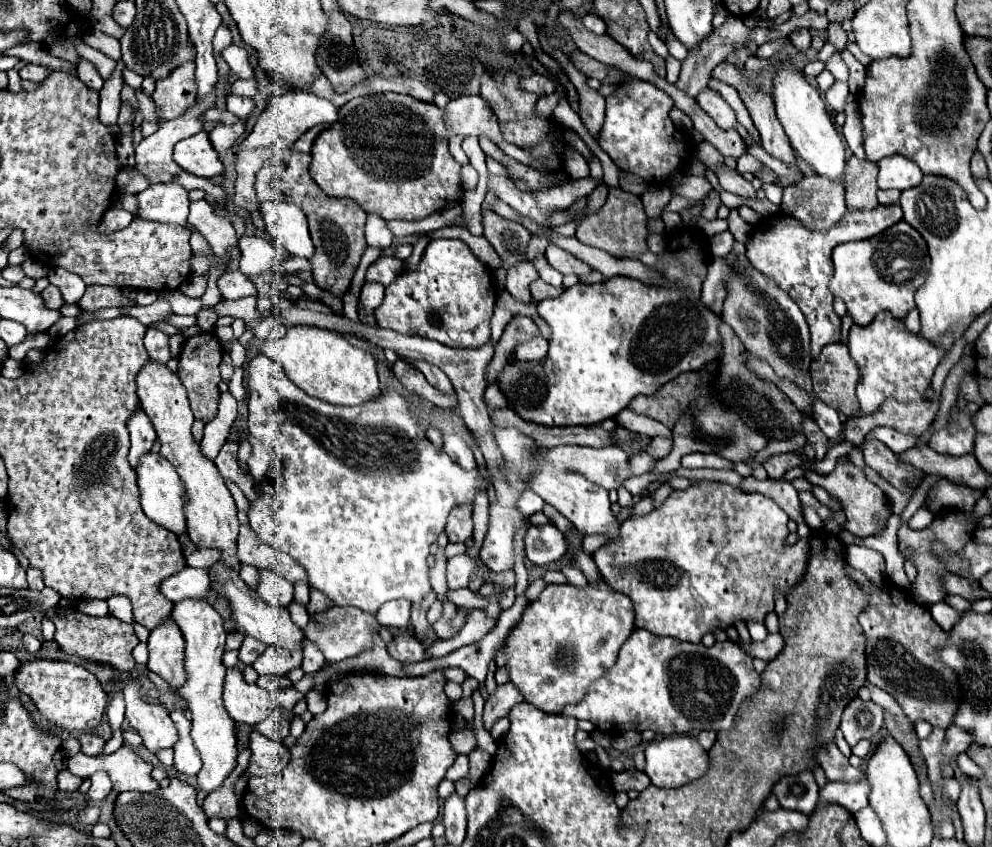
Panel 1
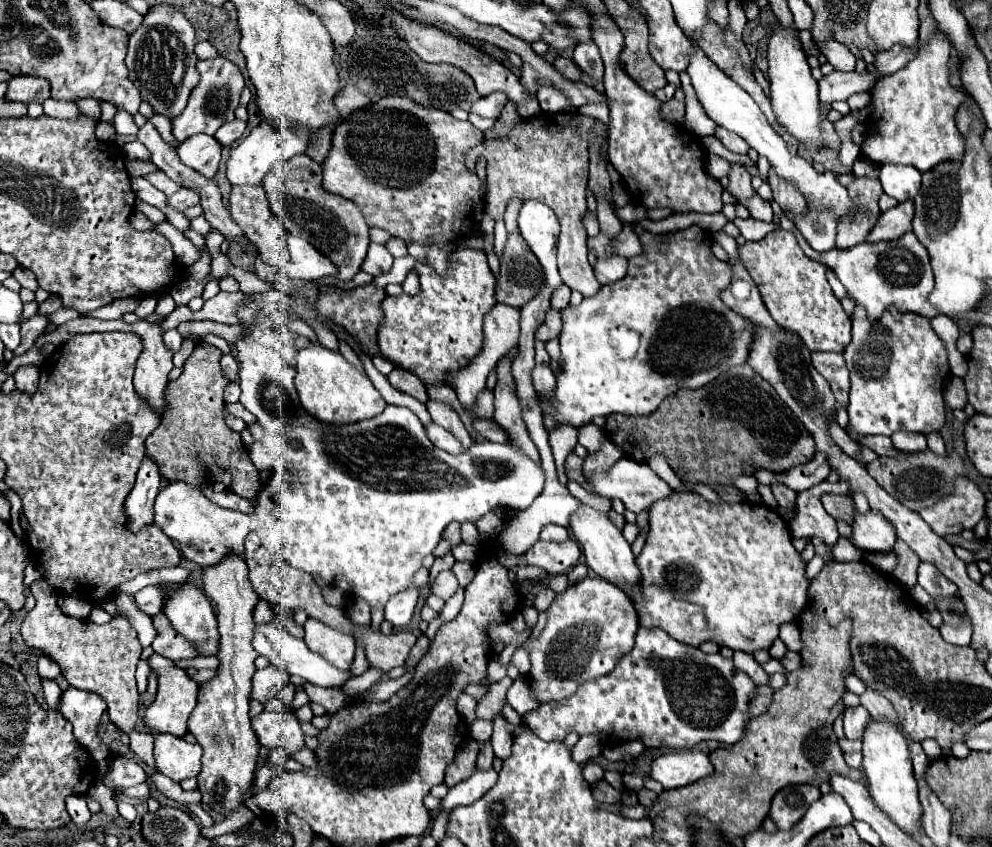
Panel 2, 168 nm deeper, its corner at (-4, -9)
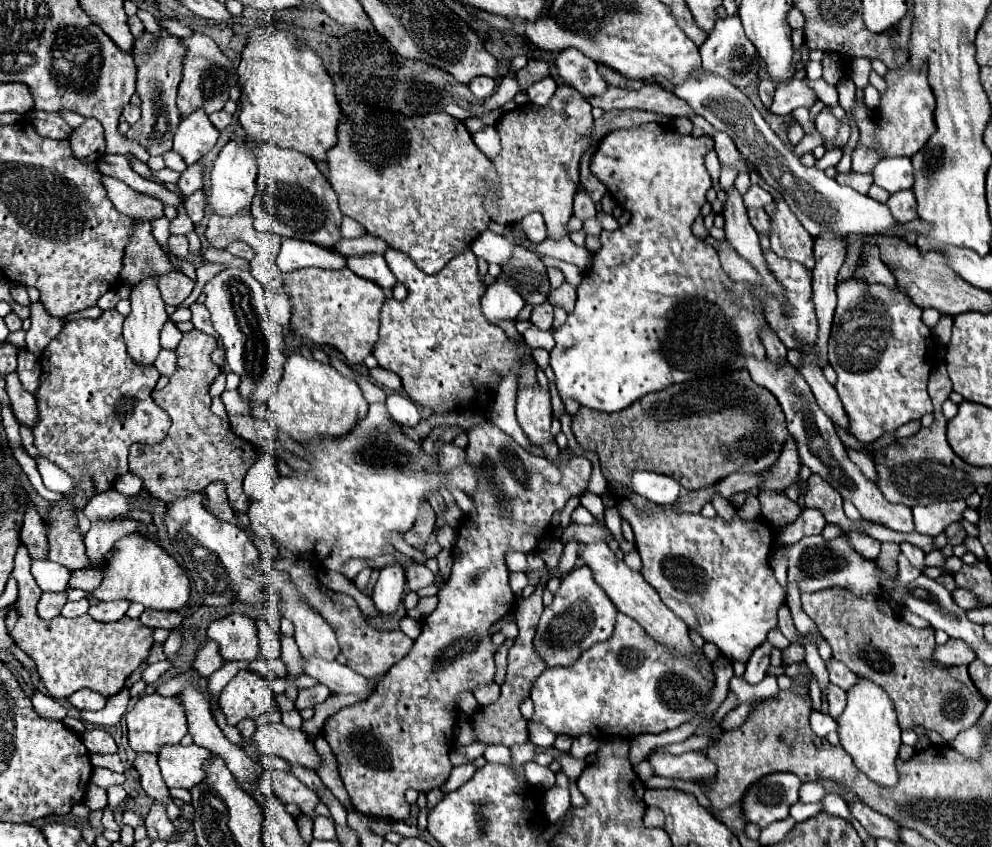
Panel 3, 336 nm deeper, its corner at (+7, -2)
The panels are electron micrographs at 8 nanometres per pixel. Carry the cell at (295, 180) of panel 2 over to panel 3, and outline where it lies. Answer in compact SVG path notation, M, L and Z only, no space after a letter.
M264 145L256 149L258 153L258 177L256 195L252 199L254 227L258 231L276 233L280 237L308 239L320 247L336 249L342 241L340 223L342 211L338 207L338 195L318 171L316 163L294 149L280 149L274 145Z

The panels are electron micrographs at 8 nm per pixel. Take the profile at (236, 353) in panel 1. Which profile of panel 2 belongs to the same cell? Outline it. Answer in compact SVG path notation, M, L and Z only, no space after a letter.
M230 382L224 390L224 401L226 403L235 403L239 401L241 389L238 382Z

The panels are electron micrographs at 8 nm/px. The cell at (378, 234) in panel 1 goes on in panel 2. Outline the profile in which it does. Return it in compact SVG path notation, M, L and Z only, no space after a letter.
M371 244L367 258L361 264L361 270L371 276L379 276L389 272L391 266L393 266L393 256L387 252L387 248L383 244Z

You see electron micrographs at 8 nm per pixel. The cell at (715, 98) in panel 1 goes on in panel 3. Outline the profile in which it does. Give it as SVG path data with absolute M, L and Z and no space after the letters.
M716 131L716 135L712 139L714 139L714 151L718 153L718 159L722 165L732 165L738 171L748 171L748 163L742 159L734 141L726 133Z

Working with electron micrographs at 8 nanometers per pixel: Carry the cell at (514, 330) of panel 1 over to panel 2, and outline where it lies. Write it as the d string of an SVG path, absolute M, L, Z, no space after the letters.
M547 310L547 318L543 320L543 324L537 328L535 338L541 342L547 342L551 338L557 338L559 332L563 328L563 320L561 320L561 312L559 310Z

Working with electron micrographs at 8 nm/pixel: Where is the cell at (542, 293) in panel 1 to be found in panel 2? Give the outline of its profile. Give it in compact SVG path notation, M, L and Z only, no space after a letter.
M561 284L559 290L555 290L555 294L551 296L551 308L563 310L569 304L569 296L571 296L571 290L565 284Z

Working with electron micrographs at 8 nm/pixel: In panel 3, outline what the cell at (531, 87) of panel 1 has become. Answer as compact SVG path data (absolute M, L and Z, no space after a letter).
M546 77L546 79L540 79L536 83L532 83L528 89L526 89L526 95L530 97L530 101L534 105L548 105L548 101L552 99L552 95L556 93L558 85L552 77Z

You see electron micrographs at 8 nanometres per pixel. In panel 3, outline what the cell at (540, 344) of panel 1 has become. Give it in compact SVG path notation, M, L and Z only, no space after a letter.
M542 385L536 387L520 387L518 389L518 403L516 403L516 417L532 445L542 445L550 439L550 425L552 425L552 403L550 391Z

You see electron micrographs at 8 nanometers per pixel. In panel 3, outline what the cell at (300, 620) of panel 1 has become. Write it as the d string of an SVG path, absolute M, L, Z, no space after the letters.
M282 635L281 640L281 659L284 661L288 675L297 677L303 673L301 655L299 649L292 637Z

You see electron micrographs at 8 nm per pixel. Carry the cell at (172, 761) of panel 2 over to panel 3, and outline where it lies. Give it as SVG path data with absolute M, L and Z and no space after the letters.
M168 745L158 751L158 765L168 787L190 789L200 779L204 779L204 761L208 759L208 749L192 745Z

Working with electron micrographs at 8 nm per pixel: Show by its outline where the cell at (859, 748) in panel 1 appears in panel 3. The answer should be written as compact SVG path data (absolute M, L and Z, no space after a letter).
M812 711L812 715L810 715L810 727L812 727L812 731L818 737L826 737L828 733L832 733L832 731L838 729L838 723L830 715L826 715L826 713Z

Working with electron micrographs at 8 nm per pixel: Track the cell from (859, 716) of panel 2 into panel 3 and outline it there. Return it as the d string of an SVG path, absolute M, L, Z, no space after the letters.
M830 685L828 687L828 713L832 719L838 719L842 715L842 711L846 709L846 693L840 691L840 687Z

